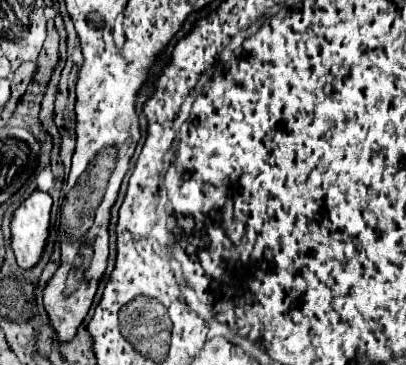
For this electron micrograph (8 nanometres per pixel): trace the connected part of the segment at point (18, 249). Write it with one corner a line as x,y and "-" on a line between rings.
41,190
33,194
11,216
11,248
21,268
37,264
41,250
47,242
51,196

